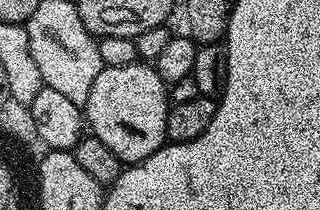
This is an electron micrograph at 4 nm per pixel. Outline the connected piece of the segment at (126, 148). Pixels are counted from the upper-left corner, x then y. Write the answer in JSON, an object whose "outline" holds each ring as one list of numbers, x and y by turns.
{"outline":[[135,63,128,67,105,67,96,76,91,94,84,106,84,121,93,137,104,143,113,155,126,165,148,159,156,150,167,144,166,120,171,102,168,100,168,86,150,63]]}

